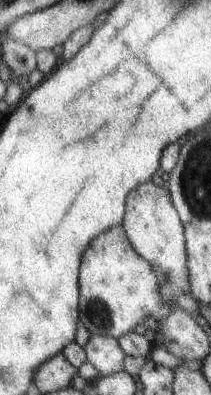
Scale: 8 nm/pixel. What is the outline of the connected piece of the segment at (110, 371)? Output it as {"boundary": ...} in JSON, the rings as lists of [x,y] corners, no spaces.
{"boundary":[[[93,335],[85,347],[89,361],[104,376],[107,377],[125,370],[125,360],[128,358],[128,354],[115,336]]]}

